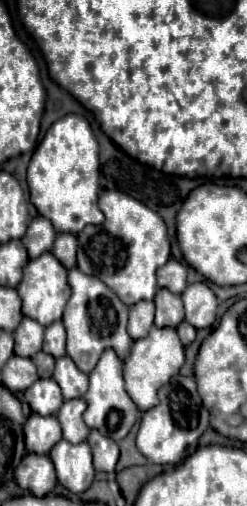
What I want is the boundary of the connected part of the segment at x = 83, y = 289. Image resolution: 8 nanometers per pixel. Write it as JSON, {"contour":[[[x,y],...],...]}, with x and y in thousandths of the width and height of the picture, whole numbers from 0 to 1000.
{"contour":[[[316,530],[275,534],[275,565],[283,565],[283,593],[259,609],[259,644],[275,656],[267,672],[267,696],[300,711],[300,719],[340,735],[364,739],[405,708],[405,700],[429,688],[470,692],[486,711],[510,711],[526,704],[526,688],[543,672],[510,656],[518,636],[518,605],[437,569],[397,557],[397,549],[364,549],[332,542]]]}

